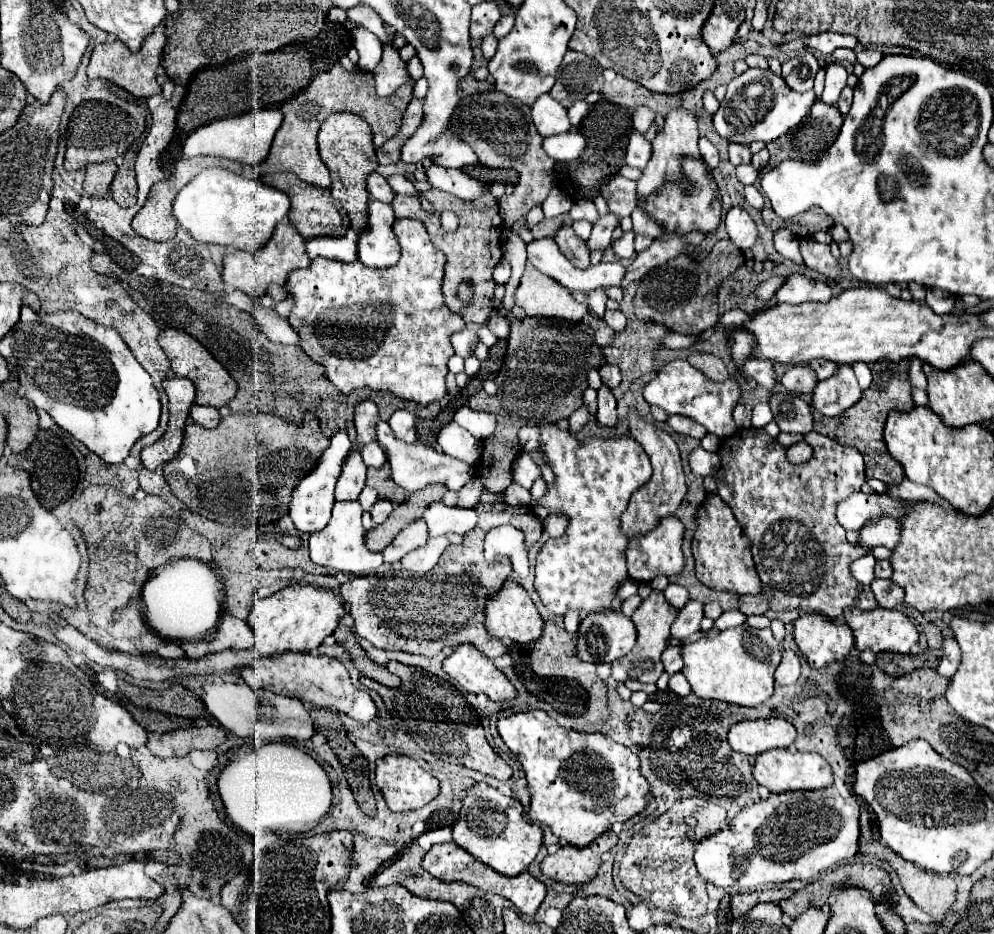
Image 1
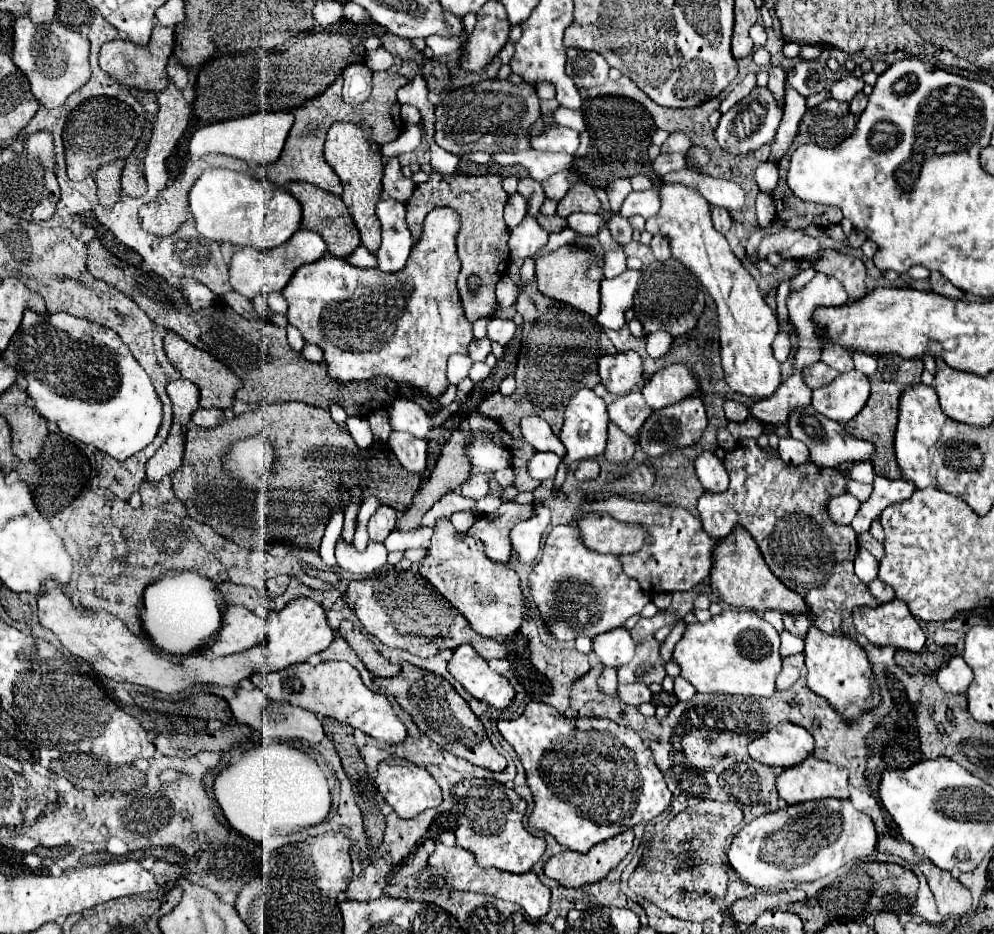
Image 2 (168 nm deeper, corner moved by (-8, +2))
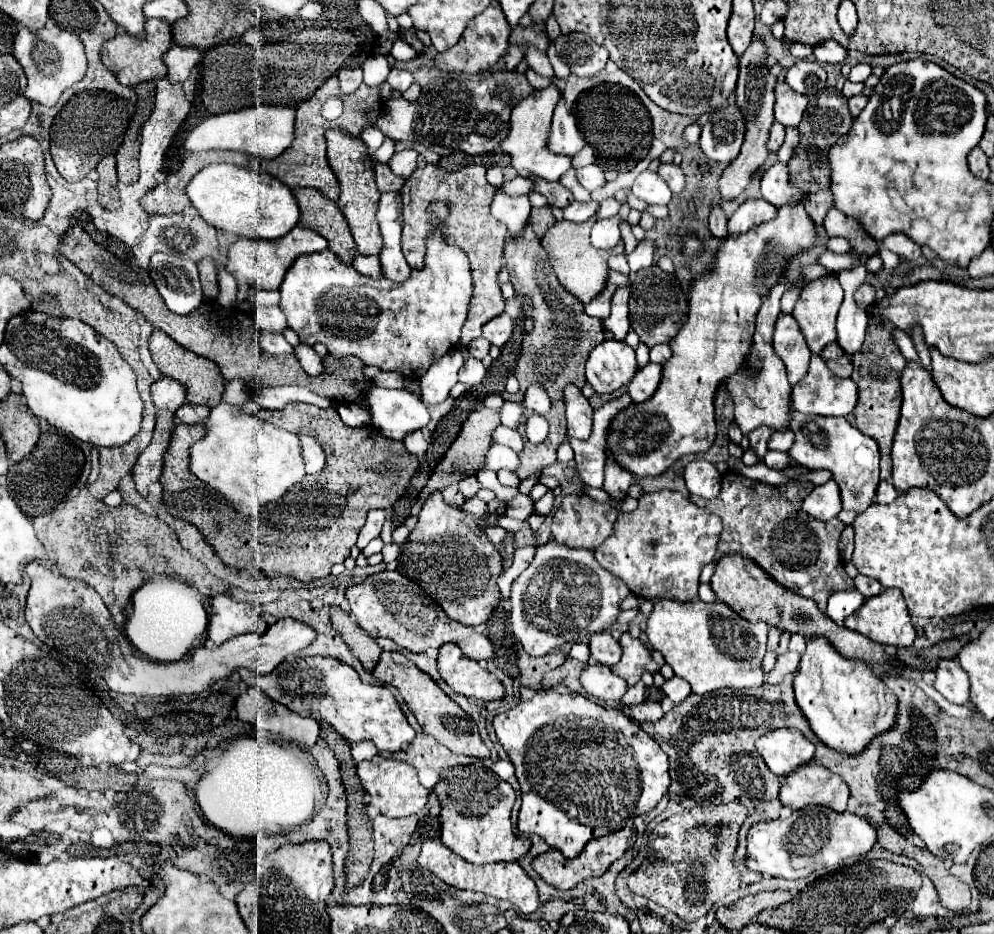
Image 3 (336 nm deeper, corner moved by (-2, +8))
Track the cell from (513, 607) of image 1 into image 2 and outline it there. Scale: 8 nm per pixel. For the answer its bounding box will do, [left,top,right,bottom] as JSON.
[418,519,526,637]

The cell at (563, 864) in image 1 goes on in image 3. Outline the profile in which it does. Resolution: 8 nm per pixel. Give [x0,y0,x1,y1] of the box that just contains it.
[532,827,636,889]

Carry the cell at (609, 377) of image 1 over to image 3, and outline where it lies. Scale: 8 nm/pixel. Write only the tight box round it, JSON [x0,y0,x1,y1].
[586,339,638,395]

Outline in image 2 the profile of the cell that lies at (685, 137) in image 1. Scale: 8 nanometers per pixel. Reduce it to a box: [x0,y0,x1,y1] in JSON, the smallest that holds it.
[646,183,782,397]

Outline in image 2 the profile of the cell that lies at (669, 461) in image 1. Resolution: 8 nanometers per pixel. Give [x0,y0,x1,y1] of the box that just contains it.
[576,513,646,553]

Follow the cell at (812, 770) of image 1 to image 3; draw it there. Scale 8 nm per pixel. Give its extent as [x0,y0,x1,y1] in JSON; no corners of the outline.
[780,761,848,813]

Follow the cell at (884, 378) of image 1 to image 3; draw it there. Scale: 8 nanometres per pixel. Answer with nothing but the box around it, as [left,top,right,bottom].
[846,325,906,479]

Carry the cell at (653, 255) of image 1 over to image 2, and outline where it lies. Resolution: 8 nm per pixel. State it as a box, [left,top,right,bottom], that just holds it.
[596,269,640,329]

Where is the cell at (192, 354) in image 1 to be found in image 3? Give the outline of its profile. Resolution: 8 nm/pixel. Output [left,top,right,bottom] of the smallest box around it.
[150,329,224,407]

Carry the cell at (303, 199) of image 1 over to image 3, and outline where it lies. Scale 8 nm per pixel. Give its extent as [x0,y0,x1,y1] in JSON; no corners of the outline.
[294,187,356,263]

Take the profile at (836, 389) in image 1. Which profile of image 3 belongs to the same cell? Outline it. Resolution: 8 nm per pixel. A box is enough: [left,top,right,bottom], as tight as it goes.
[792,355,858,417]

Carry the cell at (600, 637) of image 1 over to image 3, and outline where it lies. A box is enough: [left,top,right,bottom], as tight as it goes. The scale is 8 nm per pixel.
[590,631,622,667]

